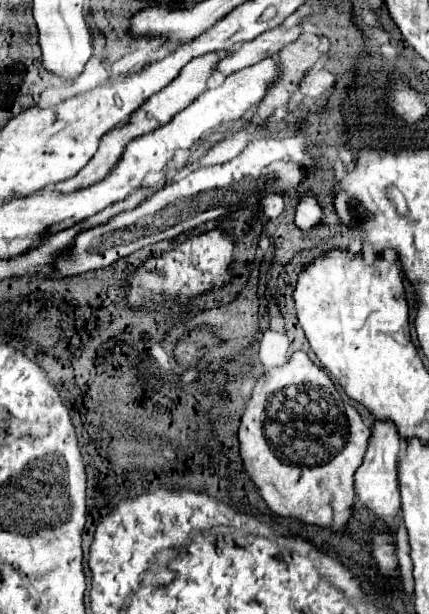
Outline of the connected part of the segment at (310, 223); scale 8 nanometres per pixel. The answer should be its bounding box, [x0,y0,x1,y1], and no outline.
[296,194,322,234]

